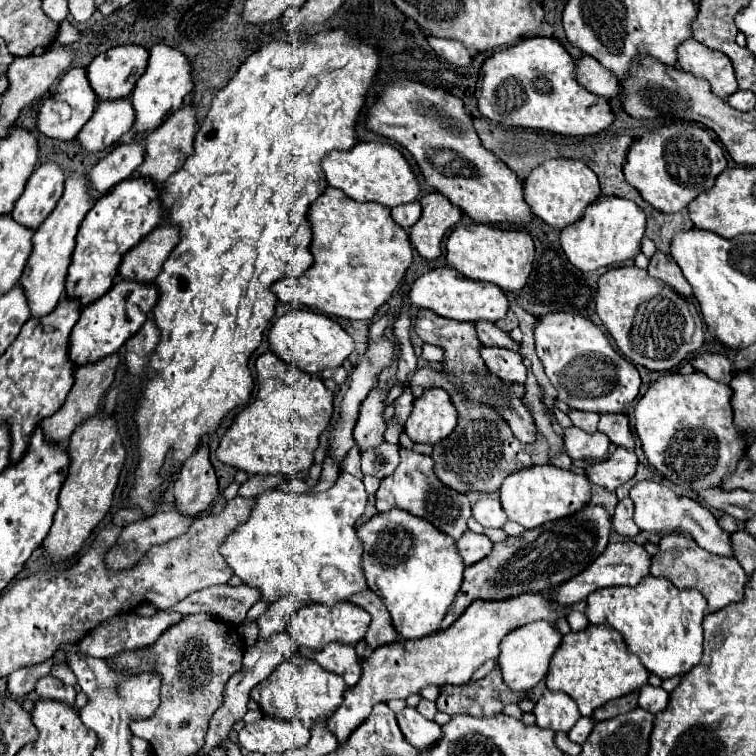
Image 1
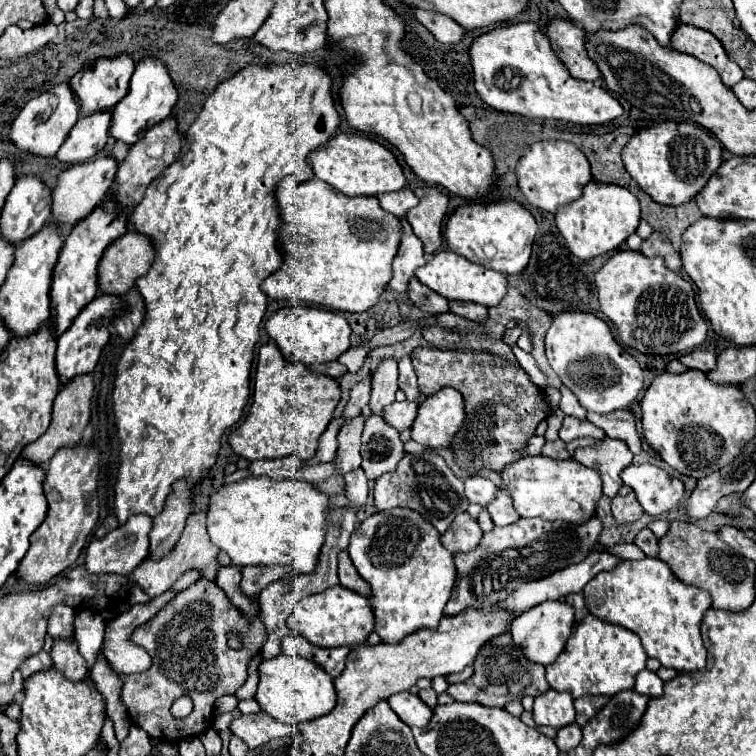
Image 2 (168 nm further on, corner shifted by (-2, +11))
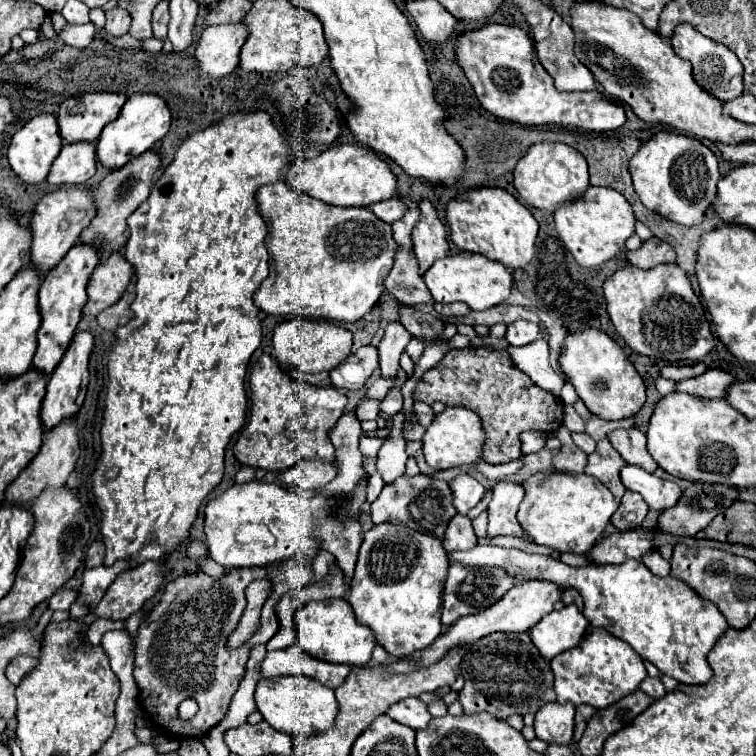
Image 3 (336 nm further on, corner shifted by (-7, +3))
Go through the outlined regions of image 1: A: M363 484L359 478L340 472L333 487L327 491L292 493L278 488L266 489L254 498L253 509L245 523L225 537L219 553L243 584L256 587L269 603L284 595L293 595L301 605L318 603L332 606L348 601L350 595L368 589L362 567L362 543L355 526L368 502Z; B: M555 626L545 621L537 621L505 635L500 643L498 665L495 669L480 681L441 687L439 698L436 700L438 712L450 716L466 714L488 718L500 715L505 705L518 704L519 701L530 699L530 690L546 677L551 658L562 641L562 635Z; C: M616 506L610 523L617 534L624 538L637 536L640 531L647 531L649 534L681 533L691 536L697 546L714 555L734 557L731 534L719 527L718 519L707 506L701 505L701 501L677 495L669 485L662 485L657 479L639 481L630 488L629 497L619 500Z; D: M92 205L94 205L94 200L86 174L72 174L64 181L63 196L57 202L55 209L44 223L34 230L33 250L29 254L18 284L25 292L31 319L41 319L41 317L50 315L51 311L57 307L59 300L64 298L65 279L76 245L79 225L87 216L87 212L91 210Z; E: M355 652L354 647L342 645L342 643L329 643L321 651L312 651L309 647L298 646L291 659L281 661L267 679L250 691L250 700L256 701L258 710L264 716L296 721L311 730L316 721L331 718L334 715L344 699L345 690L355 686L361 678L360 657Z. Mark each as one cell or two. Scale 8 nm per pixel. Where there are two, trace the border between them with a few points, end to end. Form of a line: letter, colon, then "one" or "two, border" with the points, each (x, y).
A: one
B: two, border (499, 665), (501, 678), (508, 686), (518, 691), (529, 690)
C: two, border (629, 496), (633, 503), (633, 519), (635, 525), (640, 530)
D: one
E: two, border (294, 654), (298, 653), (311, 658), (326, 670), (338, 674), (344, 680), (347, 687)

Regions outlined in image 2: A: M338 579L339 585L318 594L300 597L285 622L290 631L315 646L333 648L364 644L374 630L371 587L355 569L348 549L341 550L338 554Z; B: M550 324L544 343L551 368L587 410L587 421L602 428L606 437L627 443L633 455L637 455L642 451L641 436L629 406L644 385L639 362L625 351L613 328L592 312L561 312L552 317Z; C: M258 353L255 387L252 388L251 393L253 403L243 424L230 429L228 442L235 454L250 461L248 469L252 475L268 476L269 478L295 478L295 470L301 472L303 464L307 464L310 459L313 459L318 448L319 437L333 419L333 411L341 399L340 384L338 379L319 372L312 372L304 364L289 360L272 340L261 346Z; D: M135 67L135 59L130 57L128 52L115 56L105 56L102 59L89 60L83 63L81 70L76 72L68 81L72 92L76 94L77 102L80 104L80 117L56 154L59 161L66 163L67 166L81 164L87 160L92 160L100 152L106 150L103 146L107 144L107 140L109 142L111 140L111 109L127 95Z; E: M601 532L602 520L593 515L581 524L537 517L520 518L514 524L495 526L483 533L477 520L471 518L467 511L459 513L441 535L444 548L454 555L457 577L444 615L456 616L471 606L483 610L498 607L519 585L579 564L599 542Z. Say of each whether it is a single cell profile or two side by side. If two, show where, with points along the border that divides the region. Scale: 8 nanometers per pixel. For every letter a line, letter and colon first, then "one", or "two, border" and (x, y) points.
A: two, border (339, 585), (348, 587), (364, 595), (369, 600)
B: two, border (628, 409), (614, 409), (606, 413), (592, 411), (588, 413)
C: two, border (250, 462), (263, 458), (284, 457), (294, 453), (303, 463)
D: two, border (110, 110), (97, 110), (92, 114), (80, 116)
E: two, border (484, 533), (473, 549), (453, 554)

